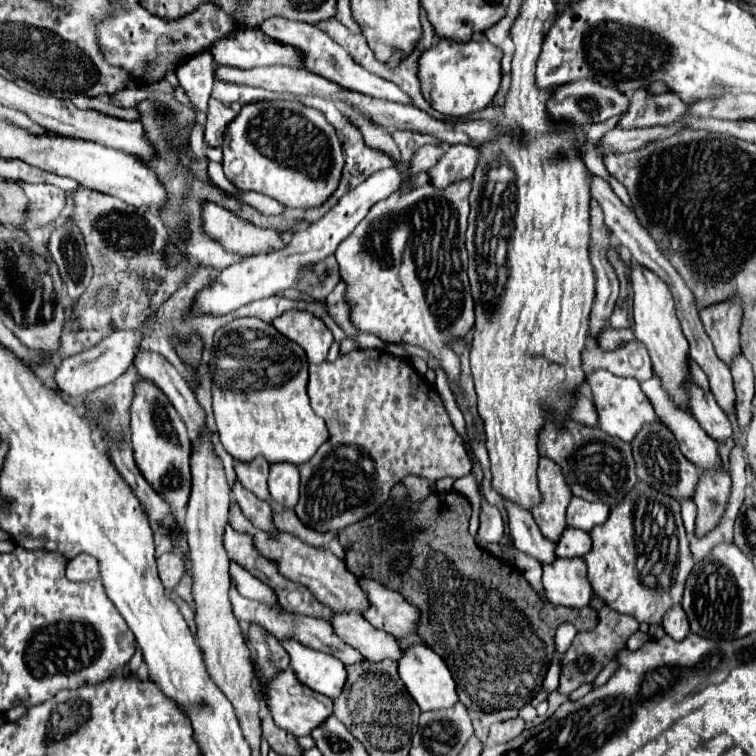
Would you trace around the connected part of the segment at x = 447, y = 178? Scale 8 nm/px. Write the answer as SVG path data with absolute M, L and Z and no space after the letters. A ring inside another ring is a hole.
M451 145L451 147L447 147L439 165L435 165L435 169L431 169L429 177L435 187L447 187L455 181L471 177L477 169L479 157L481 157L479 149L475 149L471 145Z

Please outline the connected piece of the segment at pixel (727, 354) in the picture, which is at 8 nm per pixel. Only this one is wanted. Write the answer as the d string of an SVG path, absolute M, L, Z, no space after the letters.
M741 303L713 305L711 309L699 311L699 315L715 347L717 357L727 365L733 365L733 361L741 355L741 349L739 349Z

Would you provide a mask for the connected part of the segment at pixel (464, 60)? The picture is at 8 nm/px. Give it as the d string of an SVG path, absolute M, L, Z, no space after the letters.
M475 35L467 45L439 41L437 49L431 49L419 61L419 79L423 85L423 95L443 115L463 117L483 111L499 93L503 77L501 59L503 51L491 45L485 35Z

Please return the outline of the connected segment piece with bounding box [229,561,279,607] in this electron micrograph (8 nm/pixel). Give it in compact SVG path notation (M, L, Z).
M231 561L229 565L229 575L237 587L237 591L247 597L247 599L253 599L253 601L263 601L265 605L279 605L277 599L275 599L275 593L269 585L265 585L263 581L255 579L249 571L245 571L241 565L237 565L235 561Z

